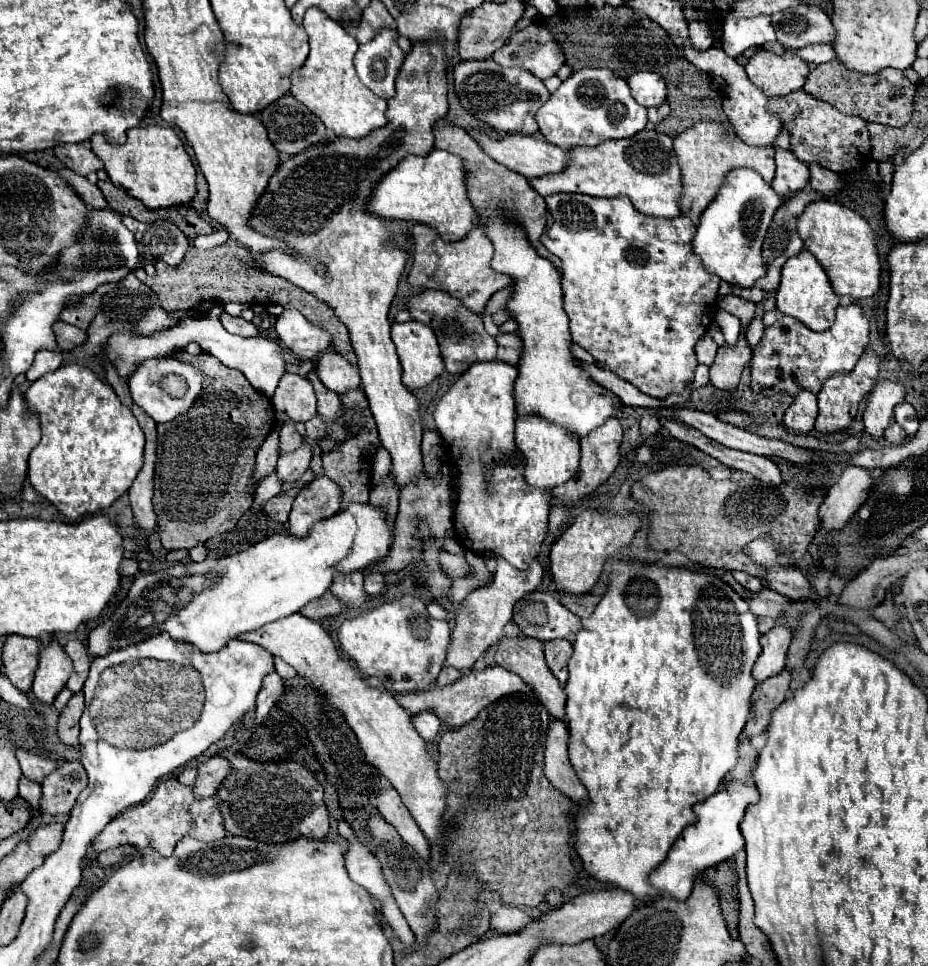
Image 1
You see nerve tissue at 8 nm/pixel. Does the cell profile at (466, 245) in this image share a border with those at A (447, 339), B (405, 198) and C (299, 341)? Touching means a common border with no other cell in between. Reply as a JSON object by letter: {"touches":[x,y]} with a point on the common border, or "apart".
{"A":{"touches":[453,297]},"B":{"touches":[441,237]},"C":"apart"}

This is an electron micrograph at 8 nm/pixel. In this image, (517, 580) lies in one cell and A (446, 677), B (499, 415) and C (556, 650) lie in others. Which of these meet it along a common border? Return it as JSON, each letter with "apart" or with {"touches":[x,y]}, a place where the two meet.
{"A":{"touches":[453,668]},"B":{"touches":[514,565]},"C":"apart"}

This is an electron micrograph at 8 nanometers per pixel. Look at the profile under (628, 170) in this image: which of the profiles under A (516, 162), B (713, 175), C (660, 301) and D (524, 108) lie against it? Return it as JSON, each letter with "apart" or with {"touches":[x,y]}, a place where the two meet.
{"A":{"touches":[554,173]},"B":{"touches":[680,174]},"C":{"touches":[615,196]},"D":"apart"}

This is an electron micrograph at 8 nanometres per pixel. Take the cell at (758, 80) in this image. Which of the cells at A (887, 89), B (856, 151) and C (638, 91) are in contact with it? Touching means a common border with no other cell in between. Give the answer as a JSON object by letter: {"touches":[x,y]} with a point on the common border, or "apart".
{"A":{"touches":[807,77]},"B":{"touches":[785,95]},"C":"apart"}

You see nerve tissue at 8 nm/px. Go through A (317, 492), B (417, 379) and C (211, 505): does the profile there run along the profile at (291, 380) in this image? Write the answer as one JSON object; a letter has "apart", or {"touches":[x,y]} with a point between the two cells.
{"A":"apart","B":"apart","C":{"touches":[273,405]}}

